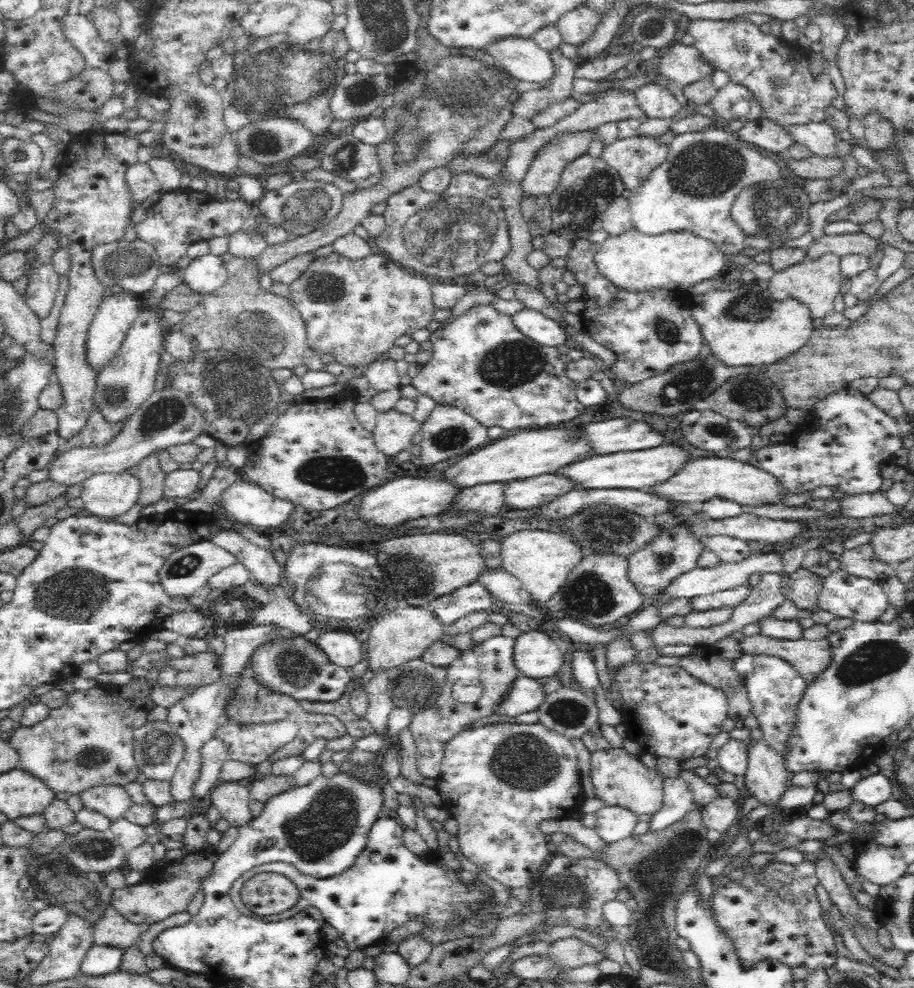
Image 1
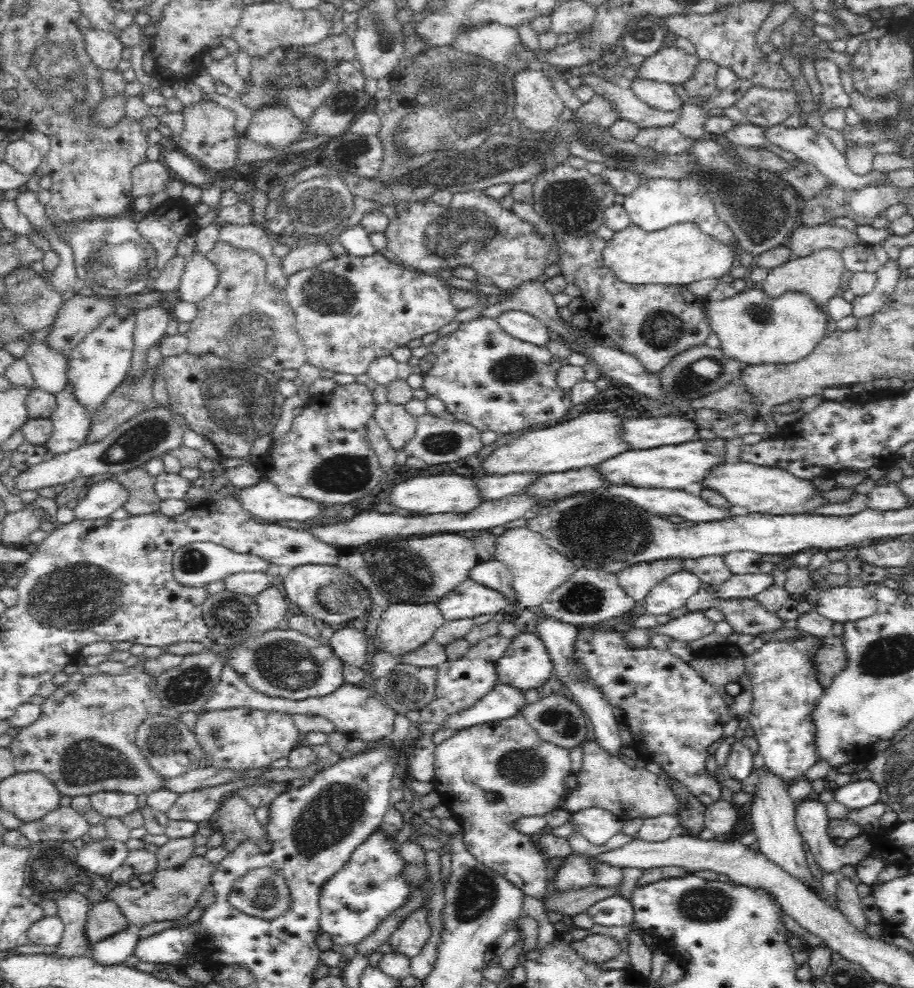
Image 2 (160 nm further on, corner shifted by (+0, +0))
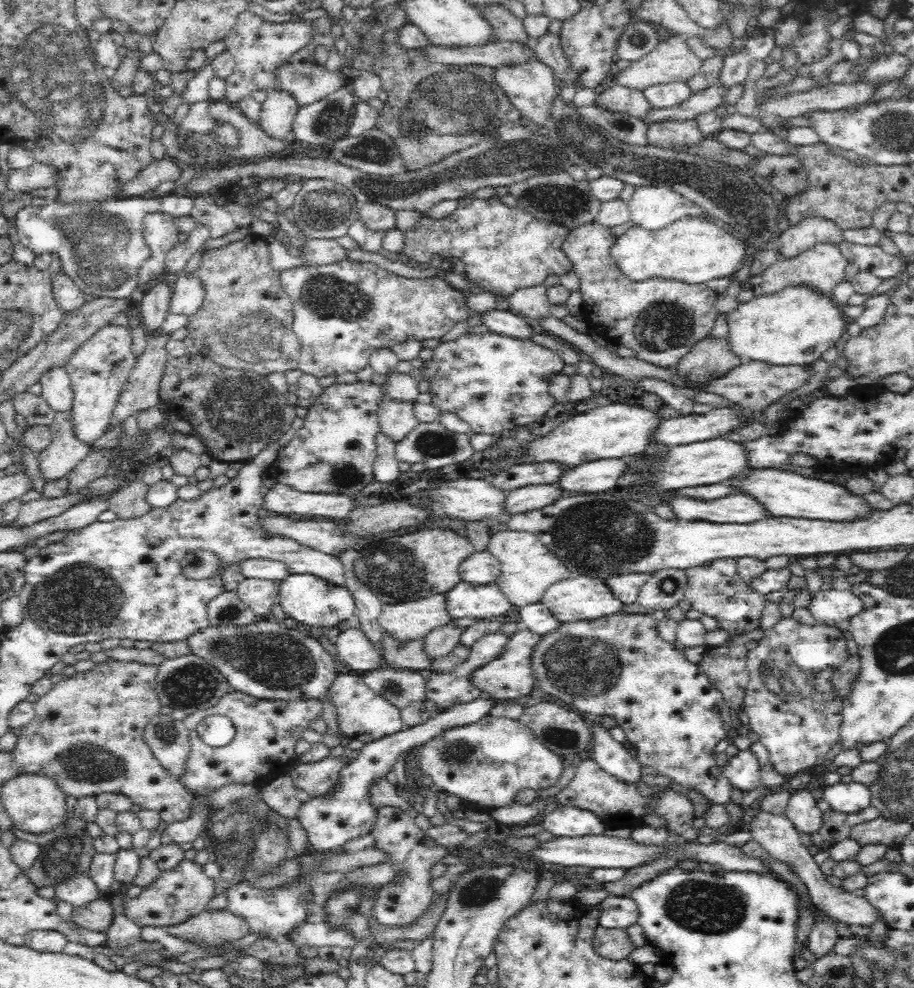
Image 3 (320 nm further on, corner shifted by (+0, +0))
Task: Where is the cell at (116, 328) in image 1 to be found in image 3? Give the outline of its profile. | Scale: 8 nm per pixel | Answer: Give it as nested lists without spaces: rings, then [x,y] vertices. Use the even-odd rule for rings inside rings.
[[[104,326],[83,342],[63,367],[68,373],[72,387],[73,435],[84,444],[92,445],[107,432],[114,406],[135,365],[137,357],[132,354],[130,332],[130,326]]]

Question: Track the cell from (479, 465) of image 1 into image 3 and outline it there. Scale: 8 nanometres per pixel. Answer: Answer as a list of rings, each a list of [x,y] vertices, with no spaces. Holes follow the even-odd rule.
[[[608,404],[594,410],[588,410],[586,414],[578,414],[563,422],[544,437],[534,439],[528,456],[534,458],[536,463],[550,462],[562,464],[571,469],[603,459],[622,459],[625,456],[644,454],[646,447],[650,445],[650,434],[654,428],[658,428],[661,417],[657,412],[630,406],[630,404]]]

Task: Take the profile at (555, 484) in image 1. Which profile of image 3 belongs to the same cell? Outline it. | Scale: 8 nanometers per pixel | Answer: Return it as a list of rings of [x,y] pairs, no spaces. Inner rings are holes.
[[[603,459],[580,464],[566,470],[556,482],[565,494],[599,493],[614,488],[616,480],[628,472],[628,464],[621,459]]]

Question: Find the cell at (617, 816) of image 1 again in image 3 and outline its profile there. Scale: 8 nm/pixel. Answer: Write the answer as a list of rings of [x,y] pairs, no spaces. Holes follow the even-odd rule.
[[[562,806],[547,813],[542,818],[540,826],[552,836],[579,837],[597,835],[608,826],[596,814],[589,810],[582,810],[574,806]]]

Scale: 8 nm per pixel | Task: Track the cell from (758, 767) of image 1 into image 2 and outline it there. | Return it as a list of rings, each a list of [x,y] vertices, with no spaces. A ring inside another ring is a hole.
[[[766,769],[760,780],[756,780],[756,790],[754,791],[754,800],[752,800],[751,824],[752,831],[756,834],[756,843],[759,852],[767,856],[774,864],[777,864],[789,873],[790,876],[797,878],[802,884],[805,884],[822,900],[824,890],[822,883],[818,881],[810,872],[808,862],[806,861],[808,852],[804,851],[802,846],[803,836],[798,832],[795,825],[795,801],[789,796],[788,783],[778,778],[773,772]]]

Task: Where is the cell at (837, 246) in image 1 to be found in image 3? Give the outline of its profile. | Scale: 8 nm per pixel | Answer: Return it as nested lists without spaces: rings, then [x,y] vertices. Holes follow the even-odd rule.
[[[806,218],[798,225],[792,225],[785,232],[779,232],[780,250],[783,259],[794,258],[819,243],[838,245],[844,242],[843,231],[834,222],[824,218]]]

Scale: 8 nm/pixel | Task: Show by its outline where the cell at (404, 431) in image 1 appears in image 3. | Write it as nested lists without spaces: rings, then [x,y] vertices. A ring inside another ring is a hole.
[[[388,396],[383,398],[377,412],[380,430],[394,442],[402,440],[418,426],[414,403],[398,402]]]

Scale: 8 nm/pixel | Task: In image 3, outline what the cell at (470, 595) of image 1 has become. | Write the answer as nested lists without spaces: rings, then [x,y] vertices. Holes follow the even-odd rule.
[[[462,579],[444,595],[451,620],[474,618],[484,621],[494,616],[505,615],[514,609],[513,604],[495,582],[473,585]]]

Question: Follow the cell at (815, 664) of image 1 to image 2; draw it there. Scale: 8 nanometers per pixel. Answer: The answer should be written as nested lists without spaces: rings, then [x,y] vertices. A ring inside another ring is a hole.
[[[832,632],[826,637],[820,637],[819,650],[813,659],[813,666],[817,671],[817,680],[826,690],[834,678],[843,672],[847,664],[847,654],[843,651],[841,637],[836,637]]]

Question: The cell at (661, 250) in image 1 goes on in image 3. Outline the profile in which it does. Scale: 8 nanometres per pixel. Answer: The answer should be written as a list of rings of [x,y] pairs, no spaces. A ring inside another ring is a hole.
[[[688,216],[657,231],[632,226],[610,248],[611,259],[630,281],[663,278],[686,284],[702,284],[716,278],[731,278],[746,260],[746,245],[730,231],[724,232],[711,219]]]

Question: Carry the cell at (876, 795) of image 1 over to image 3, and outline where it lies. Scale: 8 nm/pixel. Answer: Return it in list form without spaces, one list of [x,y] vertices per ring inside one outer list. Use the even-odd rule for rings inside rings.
[[[860,782],[837,783],[824,789],[824,797],[830,809],[844,814],[857,813],[872,804],[870,789]]]

